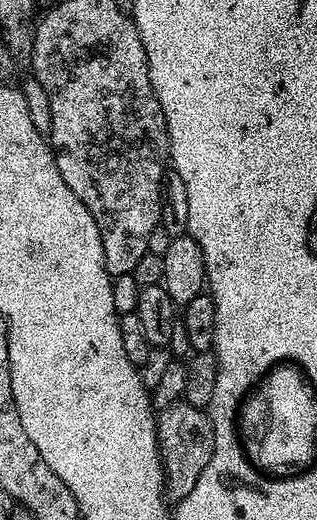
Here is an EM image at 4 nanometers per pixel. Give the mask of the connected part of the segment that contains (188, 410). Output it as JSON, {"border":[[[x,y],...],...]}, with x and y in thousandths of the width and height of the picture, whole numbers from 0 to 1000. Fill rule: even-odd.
{"border":[[[580,773],[505,787],[492,804],[495,856],[508,867],[508,896],[521,904],[521,958],[524,963],[555,965],[603,950],[615,927],[628,927],[628,912],[640,912],[653,888],[666,888],[672,815],[659,810],[656,790]]]}

